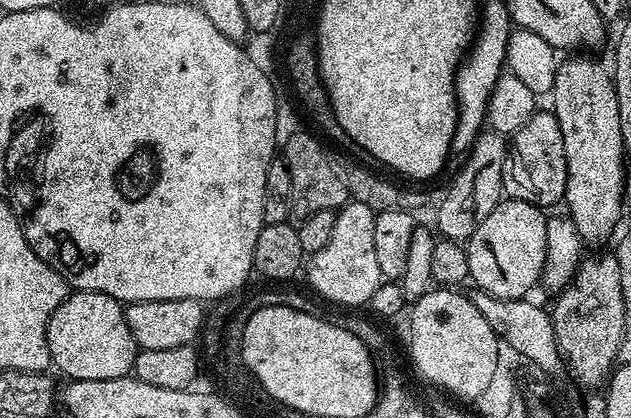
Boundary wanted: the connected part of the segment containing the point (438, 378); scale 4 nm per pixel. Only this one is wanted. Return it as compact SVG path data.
M441 286L431 287L429 292L426 292L419 300L413 301L410 312L410 356L408 352L408 360L414 363L414 368L427 380L430 384L435 384L438 388L443 388L450 396L459 396L462 400L477 401L480 394L484 394L484 390L488 387L488 382L492 378L492 374L496 374L496 370L500 367L498 360L498 348L500 349L499 337L494 335L492 326L488 326L488 322L484 322L484 314L480 314L480 310L476 310L476 306L471 302L469 295L463 294L461 291L452 288L443 288Z

